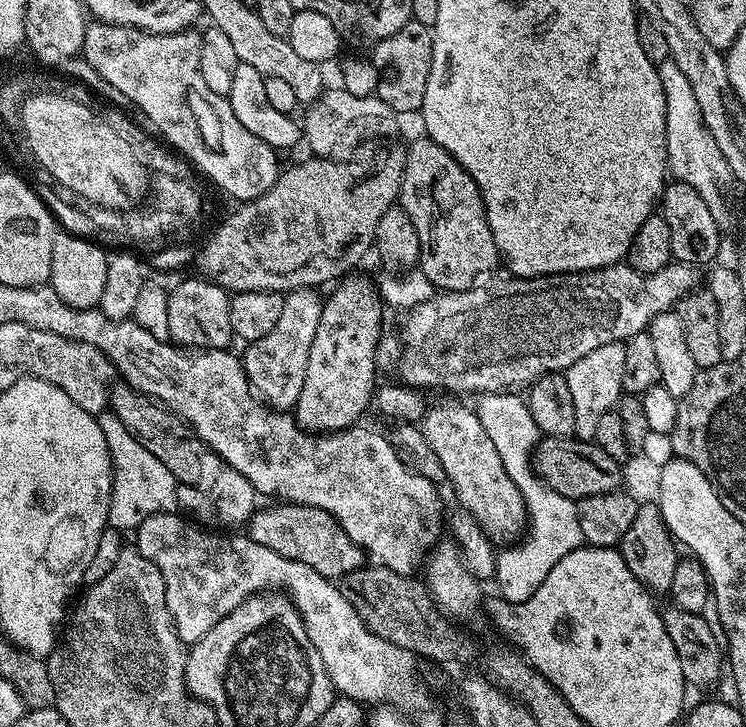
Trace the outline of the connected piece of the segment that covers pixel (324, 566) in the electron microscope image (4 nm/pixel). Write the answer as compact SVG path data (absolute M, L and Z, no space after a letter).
M283 503L276 508L254 511L246 523L246 534L259 545L292 561L305 562L316 573L338 580L363 567L366 557L361 548L341 530L332 515L316 507Z

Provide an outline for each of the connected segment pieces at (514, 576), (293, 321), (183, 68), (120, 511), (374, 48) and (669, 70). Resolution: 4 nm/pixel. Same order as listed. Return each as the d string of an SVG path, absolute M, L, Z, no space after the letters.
M489 392L481 395L474 404L476 417L482 422L486 434L490 434L490 442L494 442L494 450L498 450L498 458L502 458L502 466L506 466L506 474L518 486L522 498L528 507L527 535L519 542L505 547L496 557L496 574L499 595L505 600L526 602L536 586L544 581L544 576L568 552L578 547L578 529L575 503L553 488L548 488L536 475L532 466L532 453L542 439L540 427L532 421L525 397L510 392Z
M296 288L287 293L282 302L282 314L270 334L251 341L242 352L244 373L253 393L269 409L295 409L302 394L302 382L306 378L306 362L310 358L310 345L318 334L318 318L322 314L322 296L316 288Z
M92 22L84 30L82 56L83 59L88 59L89 66L101 76L99 79L103 83L114 86L114 90L122 90L127 103L140 107L141 114L165 136L163 139L187 160L205 181L208 179L210 183L217 184L226 195L233 196L236 202L247 202L266 194L266 190L274 186L278 175L278 152L261 138L250 134L249 130L238 122L227 96L214 94L214 90L206 86L206 78L202 78L200 69L200 36L194 33L195 31L189 30L152 36L140 28Z
M111 410L101 412L98 419L102 426L102 434L106 438L106 446L110 450L112 463L109 525L119 530L135 530L143 520L154 514L172 512L178 504L178 482L172 477L170 470L166 470L166 466L162 466L162 462L158 462L158 458L154 458L154 454L150 454L150 450L146 450L146 446L142 446L138 438L134 438L134 434L130 434L130 430L126 430L126 426L118 422Z
M408 20L402 30L390 34L390 38L379 40L371 45L370 59L377 68L377 88L375 95L380 97L386 106L392 109L393 113L416 112L419 113L424 107L426 98L426 78L430 78L430 58L432 57L432 30L422 26L422 22L417 20Z
M671 58L664 60L658 66L662 90L666 98L666 154L668 155L667 171L673 181L681 180L706 198L706 206L710 206L710 214L714 218L723 221L724 200L720 197L720 184L716 181L716 162L718 153L714 138L707 129L706 122L702 118L702 110L705 105L690 86L690 76L682 74L676 63Z

